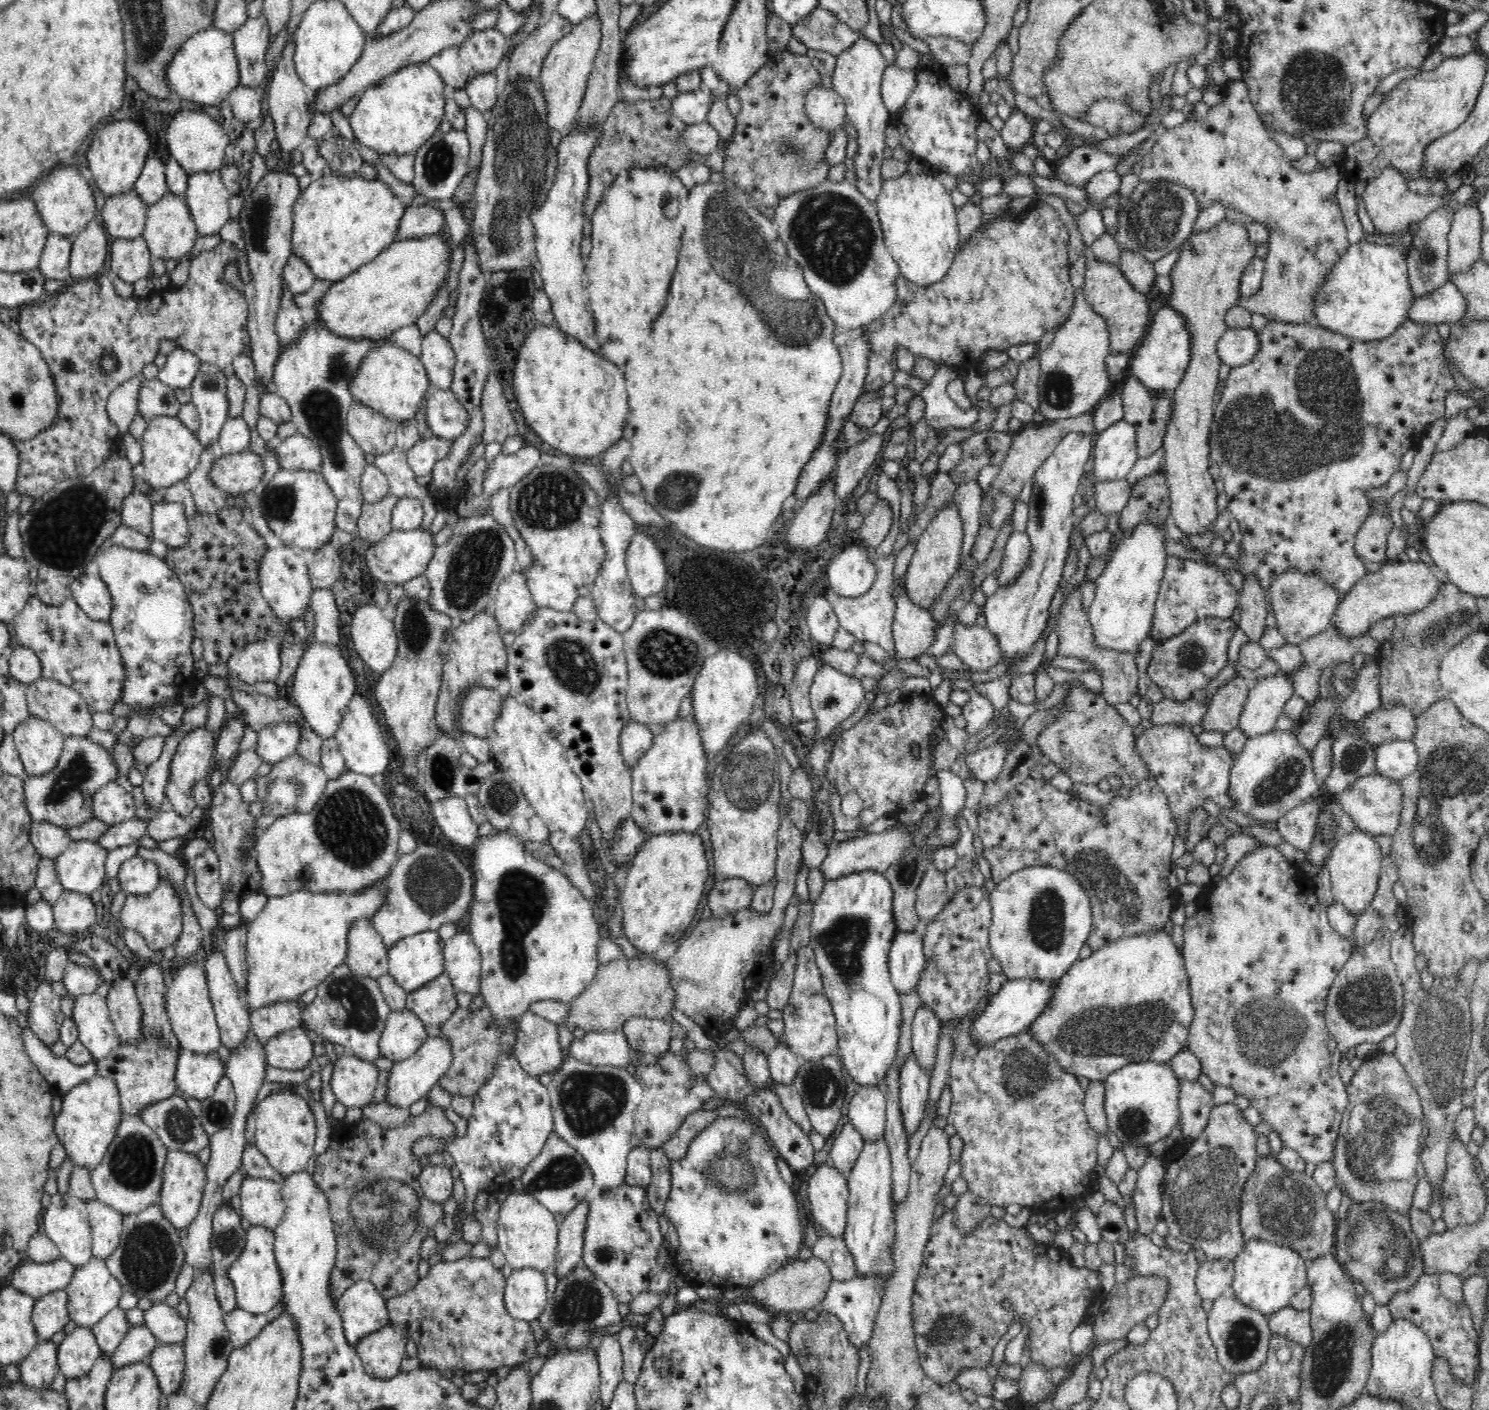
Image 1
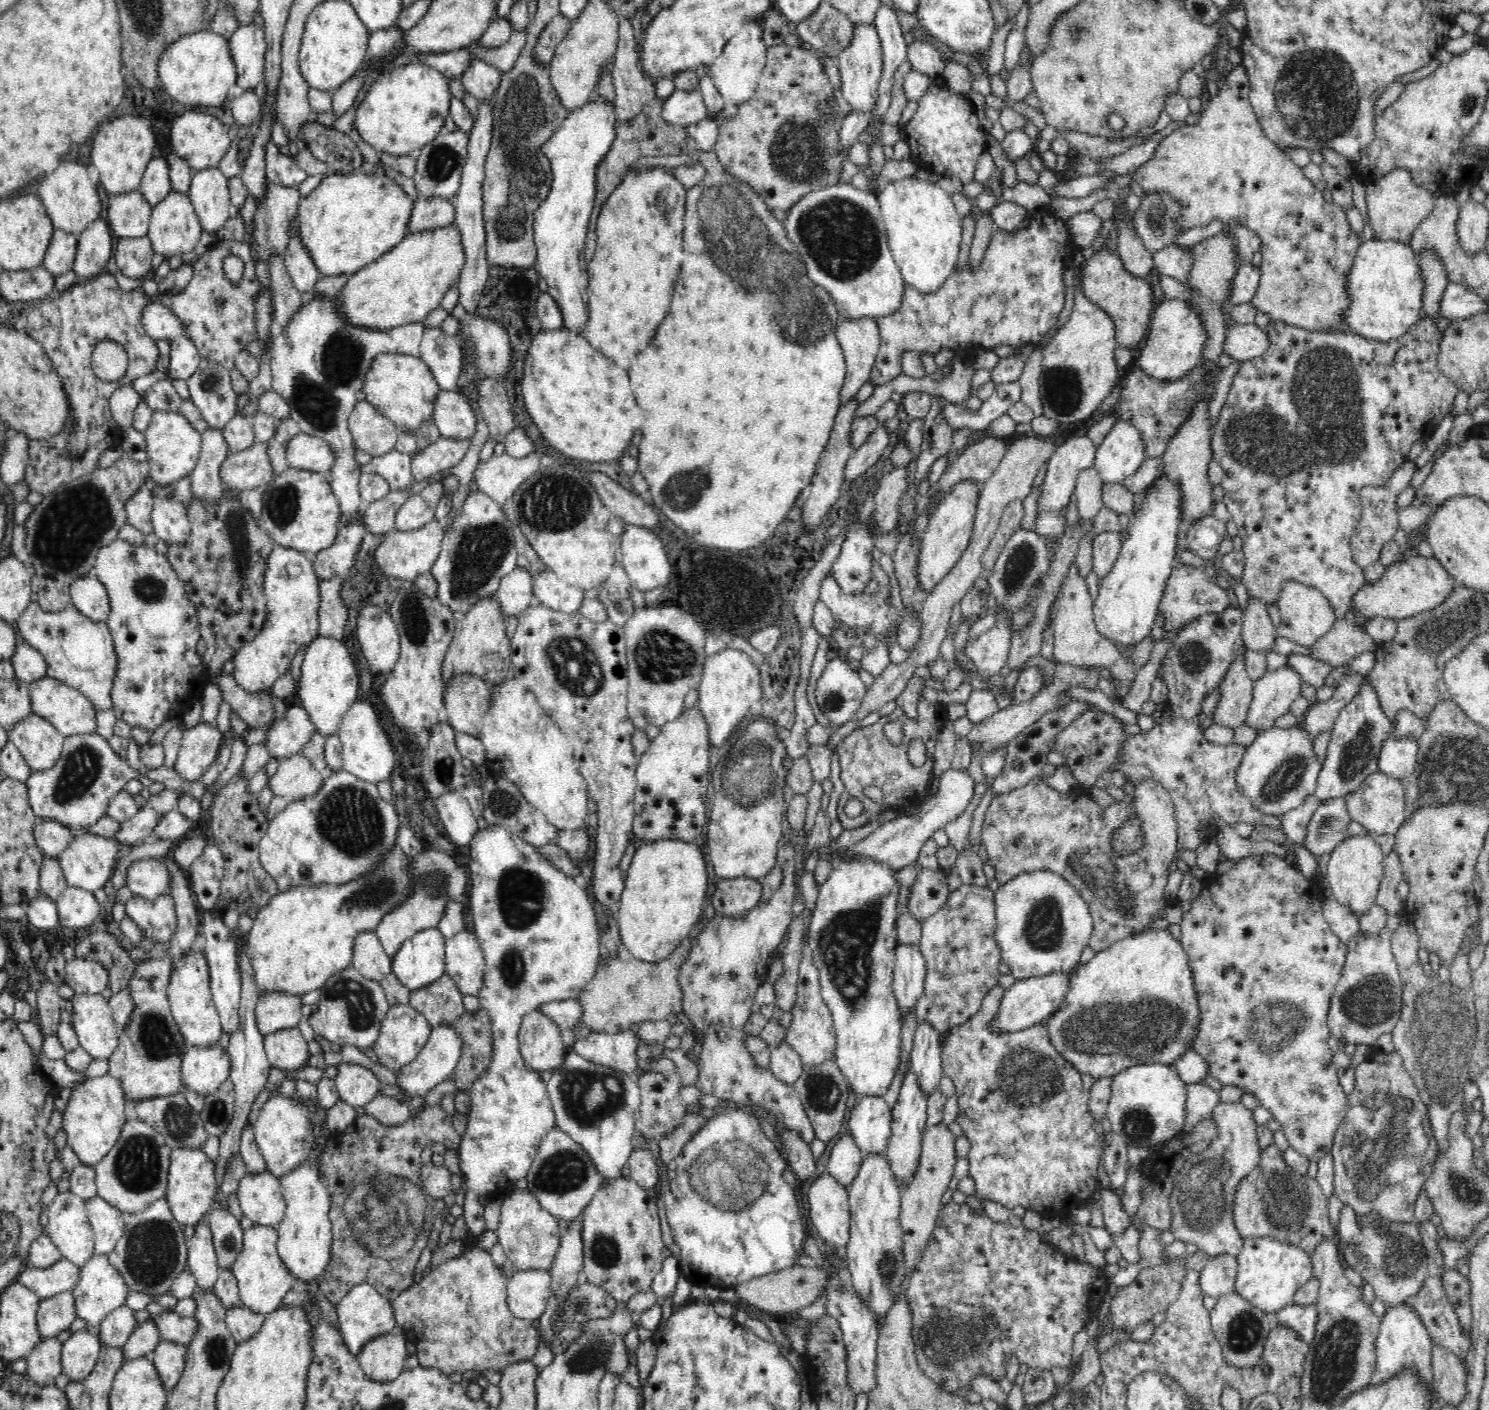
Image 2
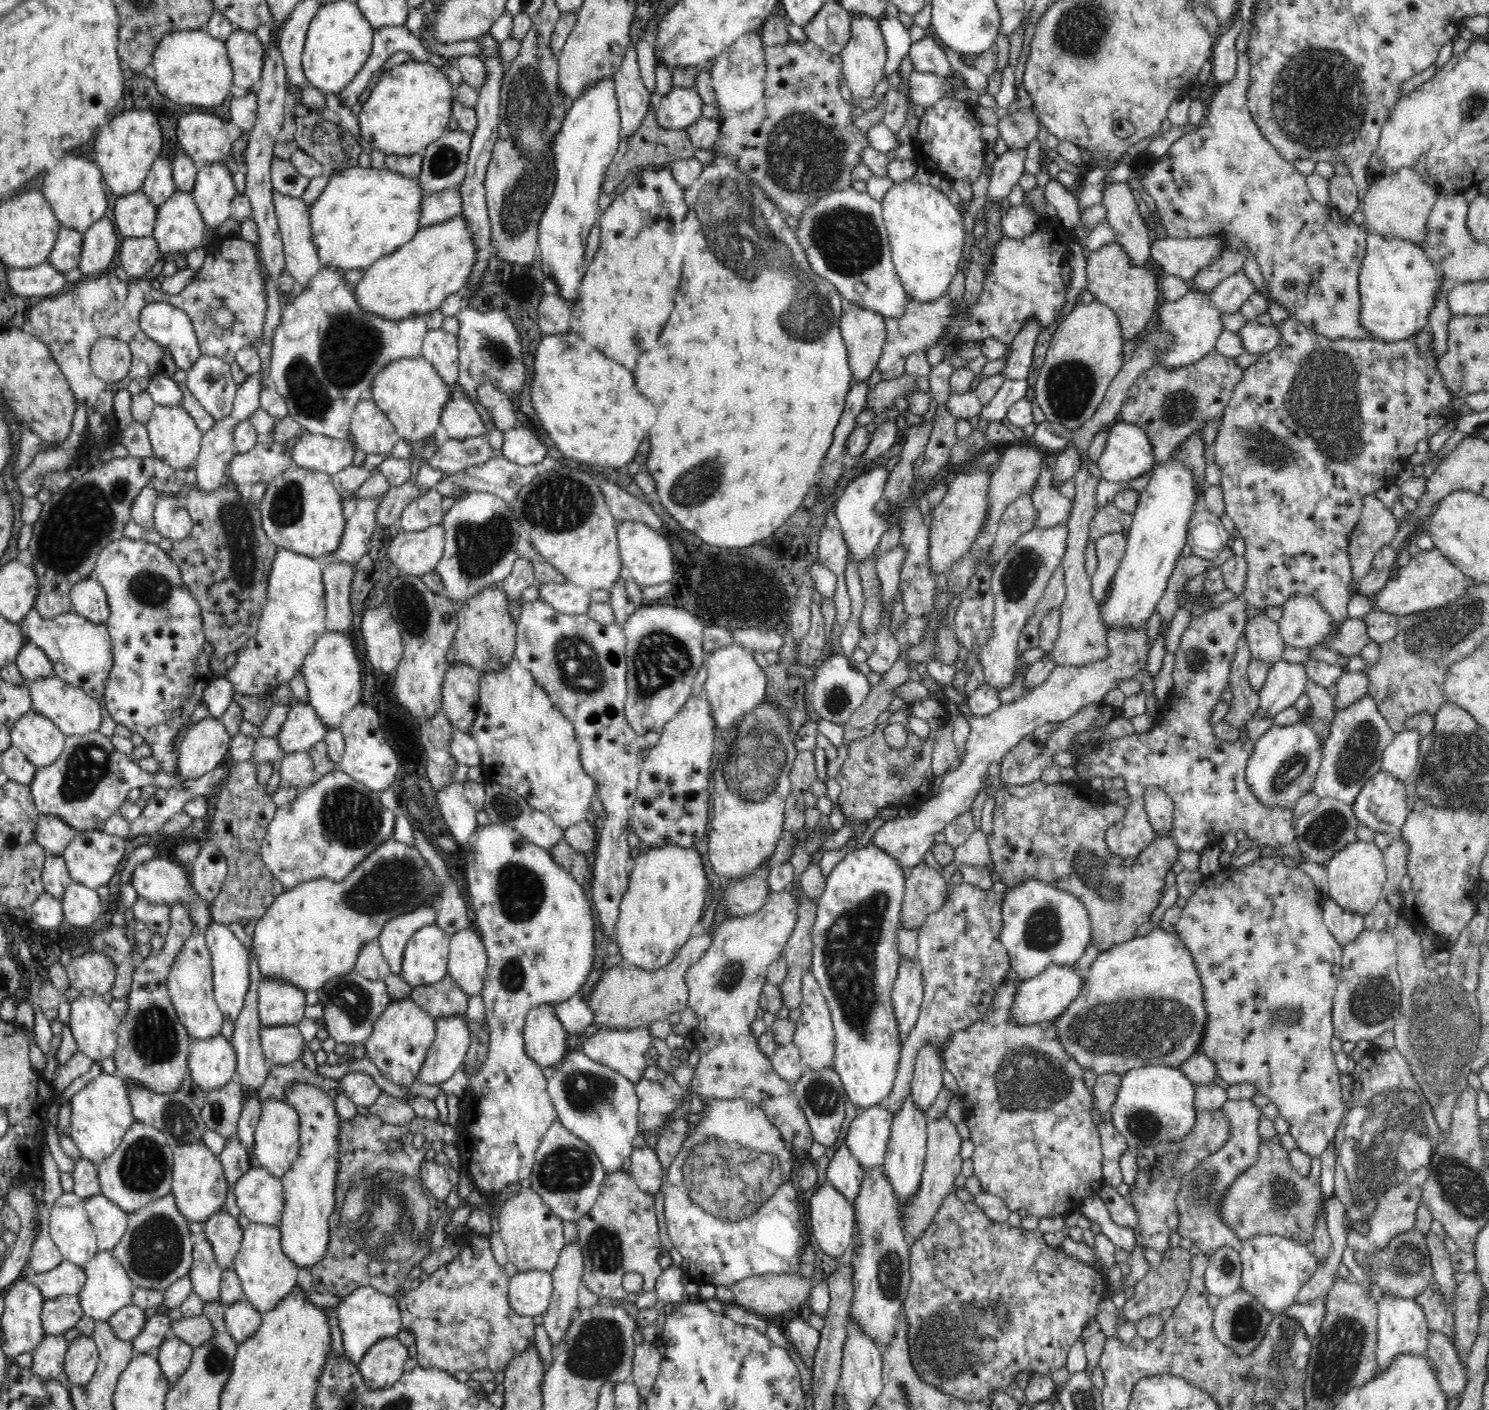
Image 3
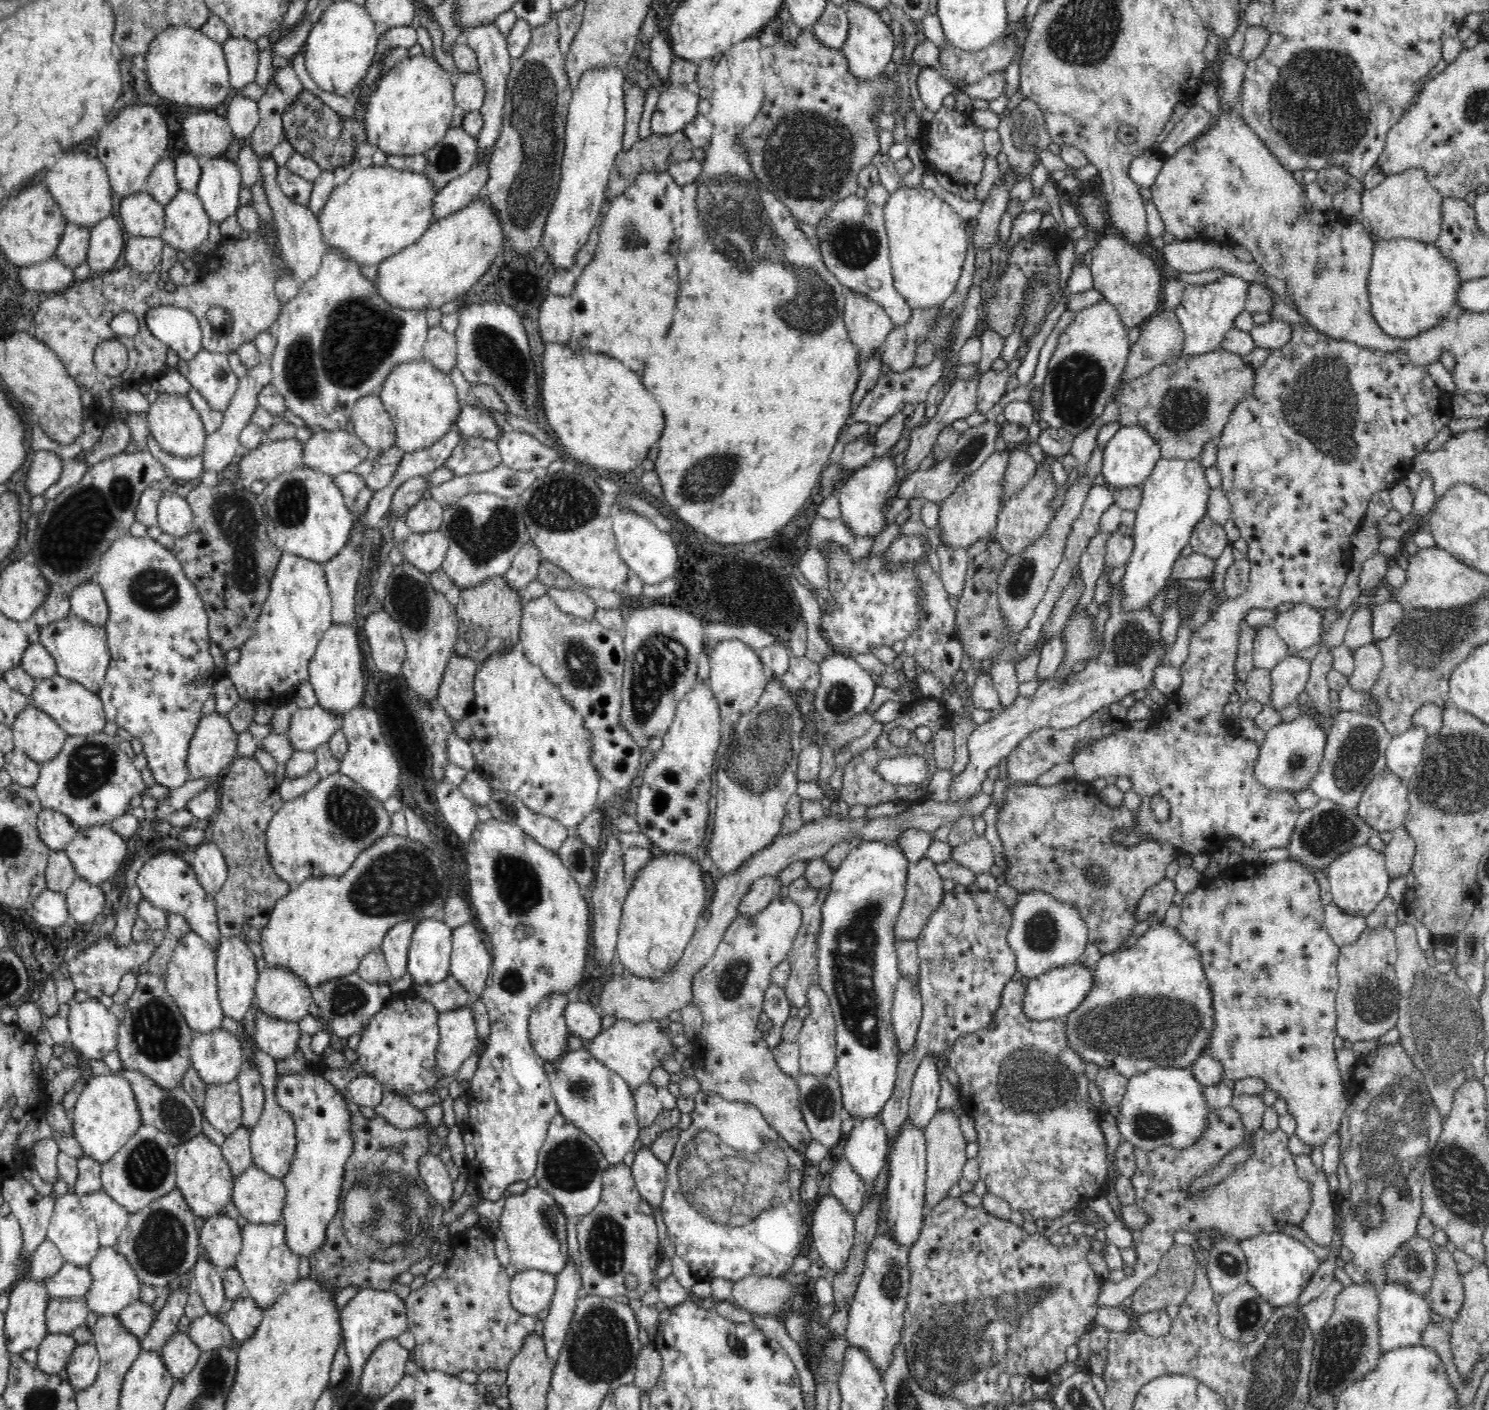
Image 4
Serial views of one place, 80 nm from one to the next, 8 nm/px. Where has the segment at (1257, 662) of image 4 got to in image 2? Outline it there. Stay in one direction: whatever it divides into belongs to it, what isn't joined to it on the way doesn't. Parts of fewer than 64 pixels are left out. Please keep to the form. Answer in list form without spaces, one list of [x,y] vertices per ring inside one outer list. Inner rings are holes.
[[[1251,596],[1248,601],[1249,605],[1242,610],[1241,643],[1246,649],[1270,653],[1277,640],[1277,629],[1266,611],[1268,604]]]

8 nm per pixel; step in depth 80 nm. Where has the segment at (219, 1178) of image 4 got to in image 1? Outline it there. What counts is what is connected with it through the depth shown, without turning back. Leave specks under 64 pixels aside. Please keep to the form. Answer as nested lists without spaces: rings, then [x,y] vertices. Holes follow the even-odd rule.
[[[172,1151],[168,1152],[164,1166],[158,1206],[166,1215],[166,1220],[170,1221],[175,1229],[181,1231],[192,1224],[192,1220],[196,1218],[196,1214],[200,1210],[200,1202],[202,1202],[202,1194],[207,1182],[204,1164],[199,1161],[197,1156],[182,1151]]]

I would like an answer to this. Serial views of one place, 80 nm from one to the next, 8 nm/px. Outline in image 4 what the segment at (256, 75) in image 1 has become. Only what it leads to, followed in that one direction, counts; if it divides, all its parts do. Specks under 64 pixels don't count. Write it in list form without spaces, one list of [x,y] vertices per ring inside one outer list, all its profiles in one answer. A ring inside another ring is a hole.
[[[231,36],[222,45],[229,67],[229,81],[232,88],[242,89],[250,82],[255,82],[258,53],[260,52],[256,40]]]

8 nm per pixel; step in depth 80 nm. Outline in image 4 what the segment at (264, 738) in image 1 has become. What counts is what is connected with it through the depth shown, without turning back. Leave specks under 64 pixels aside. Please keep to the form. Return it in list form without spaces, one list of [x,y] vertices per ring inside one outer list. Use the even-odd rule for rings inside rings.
[[[318,705],[300,708],[287,724],[286,738],[292,750],[314,752],[318,746],[328,743],[334,732],[342,731],[342,716],[330,716]]]

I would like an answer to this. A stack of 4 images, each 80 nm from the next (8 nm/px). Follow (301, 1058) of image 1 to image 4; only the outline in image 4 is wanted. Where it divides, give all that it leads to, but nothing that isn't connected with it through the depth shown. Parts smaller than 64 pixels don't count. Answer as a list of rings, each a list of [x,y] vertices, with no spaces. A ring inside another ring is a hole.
[[[258,1008],[254,1028],[258,1047],[275,1061],[282,1061],[296,1052],[301,1033],[298,1022],[271,1020]]]

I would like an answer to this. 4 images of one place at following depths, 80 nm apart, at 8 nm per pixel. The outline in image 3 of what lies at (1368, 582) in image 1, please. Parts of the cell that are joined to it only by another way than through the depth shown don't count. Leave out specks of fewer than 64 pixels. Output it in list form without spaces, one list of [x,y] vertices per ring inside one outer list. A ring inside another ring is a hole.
[[[1436,547],[1429,551],[1420,551],[1411,556],[1408,564],[1400,568],[1400,578],[1398,580],[1388,579],[1380,592],[1374,596],[1376,606],[1382,608],[1382,612],[1398,615],[1400,618],[1421,610],[1430,610],[1442,607],[1448,602],[1466,594],[1466,588],[1473,586],[1470,577],[1459,572],[1450,564],[1446,557],[1442,556]]]

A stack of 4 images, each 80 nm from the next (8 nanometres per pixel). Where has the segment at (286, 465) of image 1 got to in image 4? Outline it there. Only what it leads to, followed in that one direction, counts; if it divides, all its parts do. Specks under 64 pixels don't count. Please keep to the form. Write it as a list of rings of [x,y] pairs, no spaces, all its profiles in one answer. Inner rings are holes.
[[[315,431],[299,450],[299,460],[302,466],[336,477],[342,472],[354,471],[358,464],[362,464],[372,454],[355,434],[347,431],[345,433]]]

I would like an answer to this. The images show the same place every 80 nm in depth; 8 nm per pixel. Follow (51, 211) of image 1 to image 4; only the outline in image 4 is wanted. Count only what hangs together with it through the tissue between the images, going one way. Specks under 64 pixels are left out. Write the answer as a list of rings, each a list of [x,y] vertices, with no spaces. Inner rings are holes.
[[[86,153],[62,156],[54,164],[54,168],[46,172],[46,180],[43,184],[55,199],[55,204],[58,204],[59,212],[67,223],[82,226],[85,229],[92,228],[104,218],[111,217],[113,197],[111,185],[107,171],[97,157],[90,158]]]

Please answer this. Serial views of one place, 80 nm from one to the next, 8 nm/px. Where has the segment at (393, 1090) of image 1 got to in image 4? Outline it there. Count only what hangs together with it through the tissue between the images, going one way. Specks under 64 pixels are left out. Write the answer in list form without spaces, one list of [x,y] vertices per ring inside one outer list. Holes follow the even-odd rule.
[[[470,1005],[440,1013],[438,1016],[439,1042],[435,1048],[436,1075],[454,1075],[462,1062],[472,1054],[478,1043],[478,1030]]]

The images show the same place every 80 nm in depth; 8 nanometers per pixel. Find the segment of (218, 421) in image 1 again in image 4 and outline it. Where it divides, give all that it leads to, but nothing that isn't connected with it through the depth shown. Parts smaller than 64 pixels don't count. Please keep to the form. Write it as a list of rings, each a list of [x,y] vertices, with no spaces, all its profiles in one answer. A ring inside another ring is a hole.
[[[202,348],[187,364],[189,369],[186,377],[192,388],[198,389],[214,409],[225,412],[239,382],[229,365],[228,356],[206,352]]]

